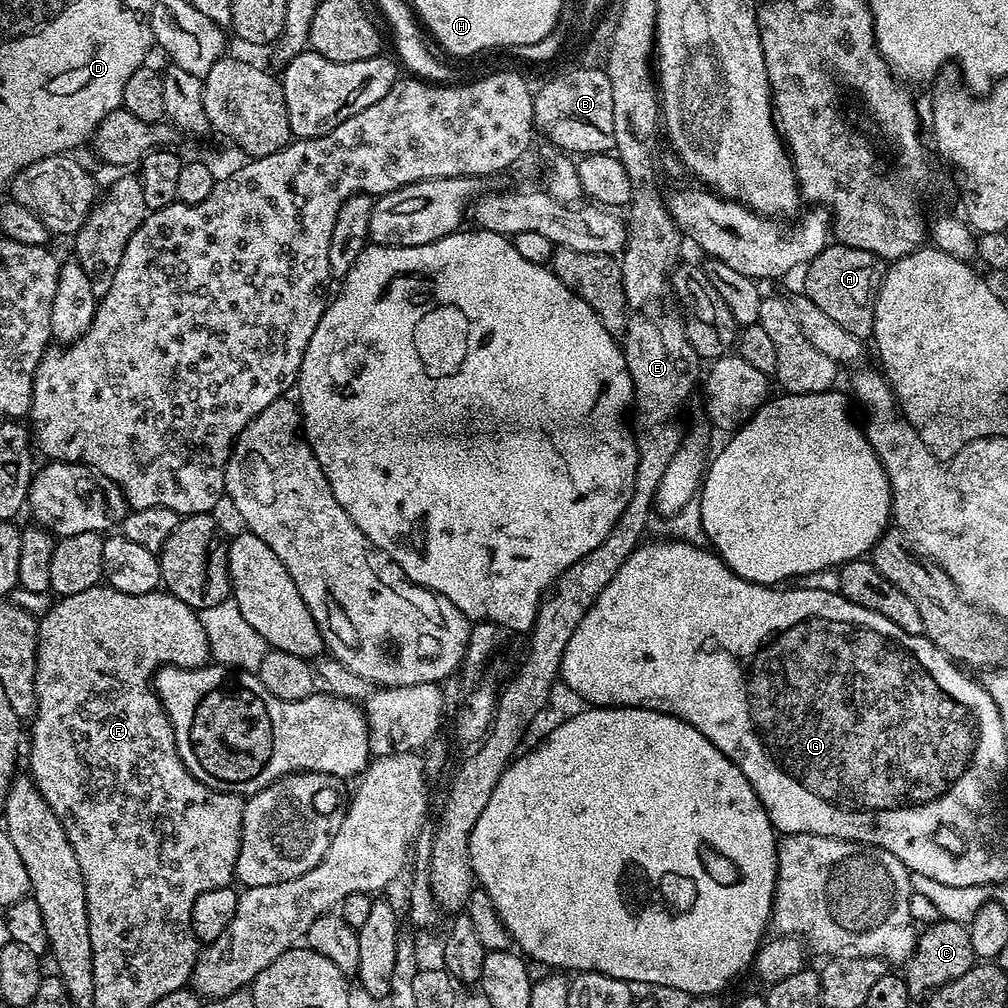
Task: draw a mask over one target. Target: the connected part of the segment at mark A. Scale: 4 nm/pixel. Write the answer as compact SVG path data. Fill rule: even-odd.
M839 242L829 243L806 265L803 295L807 296L822 314L838 322L842 330L854 334L854 338L867 341L872 336L876 317L876 293L884 281L885 261L861 248L851 248Z

